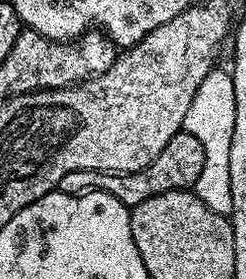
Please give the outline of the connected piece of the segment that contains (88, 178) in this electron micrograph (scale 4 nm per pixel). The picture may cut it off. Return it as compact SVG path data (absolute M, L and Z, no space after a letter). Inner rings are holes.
M181 130L176 133L176 137L172 137L172 141L162 150L160 157L152 161L152 165L139 171L121 172L122 181L120 181L120 173L108 177L106 171L106 177L102 177L102 171L77 171L64 173L64 177L60 177L57 190L69 195L81 195L84 191L103 191L119 199L125 207L132 209L140 205L140 201L148 201L148 197L156 197L160 193L172 191L172 185L178 185L178 191L187 190L188 181L194 183L200 177L200 169L204 169L204 145L200 145L200 141L192 137L192 133Z

